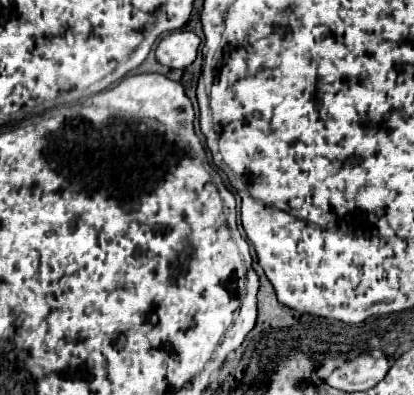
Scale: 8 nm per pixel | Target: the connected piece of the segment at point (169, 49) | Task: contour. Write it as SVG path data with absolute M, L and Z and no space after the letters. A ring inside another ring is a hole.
M181 30L167 34L155 50L157 62L169 68L187 68L195 58L199 50L199 38L193 32Z

